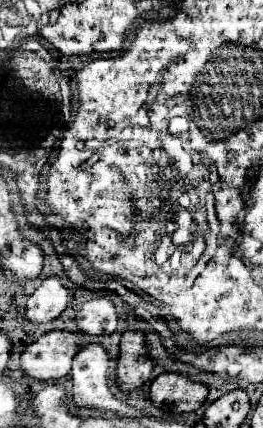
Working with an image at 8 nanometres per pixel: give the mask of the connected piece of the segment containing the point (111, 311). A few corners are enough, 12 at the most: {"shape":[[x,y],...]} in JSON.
{"shape":[[98,294],[76,314],[78,330],[112,334],[118,314],[108,294]]}

